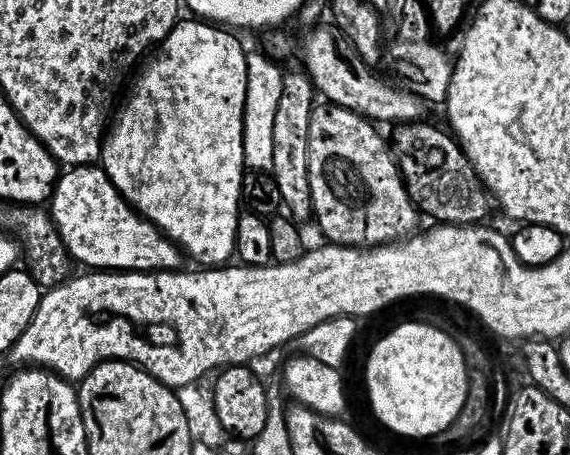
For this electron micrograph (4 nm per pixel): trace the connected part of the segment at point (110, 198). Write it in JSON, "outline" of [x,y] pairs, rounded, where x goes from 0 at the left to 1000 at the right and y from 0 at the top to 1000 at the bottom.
{"outline":[[[133,365],[114,376],[91,424],[88,473],[119,543],[121,565],[156,580],[156,591],[277,600],[318,587],[318,547],[211,429],[181,367]]]}

